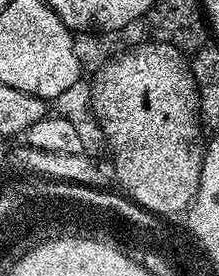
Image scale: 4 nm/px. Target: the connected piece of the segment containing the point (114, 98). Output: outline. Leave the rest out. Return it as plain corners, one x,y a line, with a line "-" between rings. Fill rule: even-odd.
152,39
145,40
144,49
128,51
127,57
113,59
111,65
106,65
102,75
97,75
95,80
95,98
91,100
91,109
103,128
106,137
106,148
111,148
114,164
114,180
119,183
120,190
128,198
138,204
141,208
156,215
165,213
179,213
190,210
191,203
197,195
197,187
201,179
201,167
203,166
203,127
201,124
201,89
197,84
197,73
191,70
191,65
186,61
184,50
171,46
169,43
157,42

